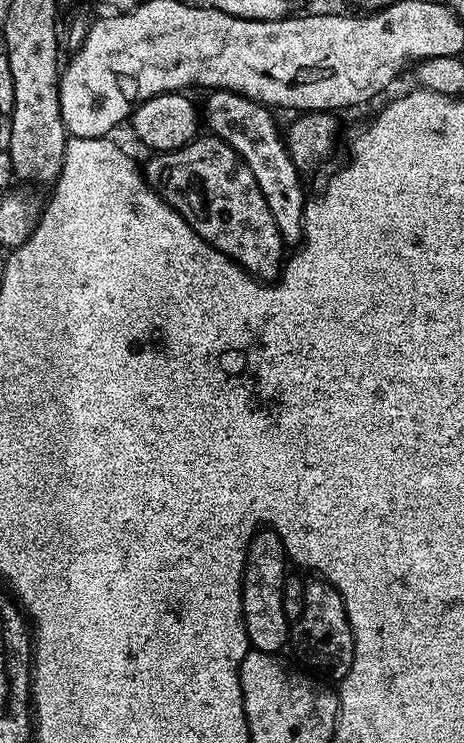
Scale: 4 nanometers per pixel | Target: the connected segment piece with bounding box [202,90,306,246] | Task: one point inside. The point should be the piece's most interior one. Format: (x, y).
(248, 127)

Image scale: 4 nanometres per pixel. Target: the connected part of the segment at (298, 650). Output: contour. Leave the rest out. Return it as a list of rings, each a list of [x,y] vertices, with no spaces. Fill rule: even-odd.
[[[312,578],[304,587],[304,604],[300,617],[293,621],[289,629],[290,648],[317,673],[324,673],[334,680],[341,680],[353,664],[353,630],[345,612],[345,603],[341,594],[332,584],[323,578]]]

